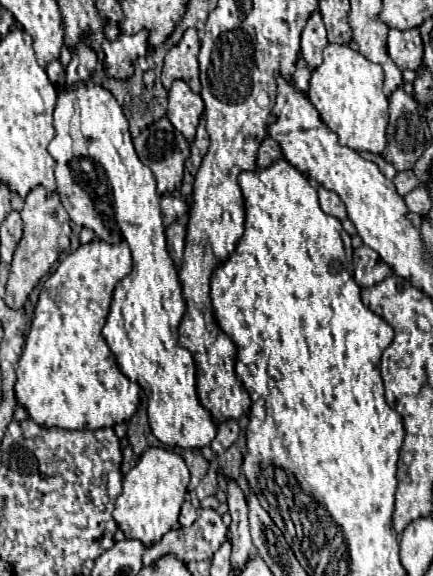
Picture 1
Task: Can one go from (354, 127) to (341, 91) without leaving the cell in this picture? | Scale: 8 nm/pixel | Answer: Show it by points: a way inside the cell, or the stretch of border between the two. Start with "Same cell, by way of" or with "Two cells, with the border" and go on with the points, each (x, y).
Same cell, by way of (340, 115)

